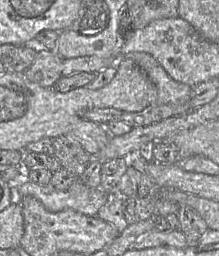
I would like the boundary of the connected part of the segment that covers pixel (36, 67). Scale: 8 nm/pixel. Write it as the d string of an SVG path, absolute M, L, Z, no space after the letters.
M43 49L23 73L29 81L44 88L52 88L62 76L63 60L55 51Z

